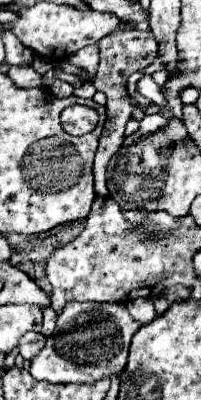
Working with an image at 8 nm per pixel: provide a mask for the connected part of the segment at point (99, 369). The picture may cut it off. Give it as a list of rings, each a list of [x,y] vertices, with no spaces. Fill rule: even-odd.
[[[67,303],[47,345],[31,359],[29,373],[37,381],[49,383],[95,383],[121,375],[127,365],[131,337],[139,327],[123,303]]]

